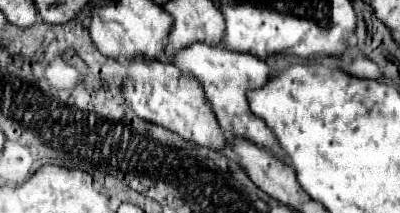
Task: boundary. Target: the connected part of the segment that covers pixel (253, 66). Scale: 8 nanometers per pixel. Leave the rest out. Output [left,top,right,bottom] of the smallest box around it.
[171,41,289,163]

